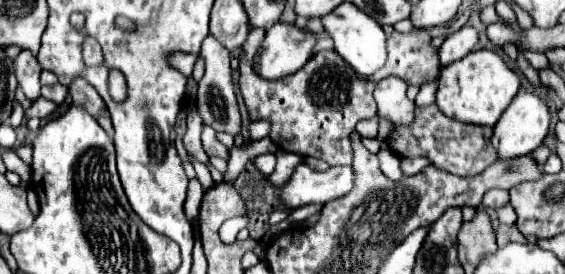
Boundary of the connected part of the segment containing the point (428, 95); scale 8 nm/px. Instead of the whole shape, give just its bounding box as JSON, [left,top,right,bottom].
[416,83,436,105]

